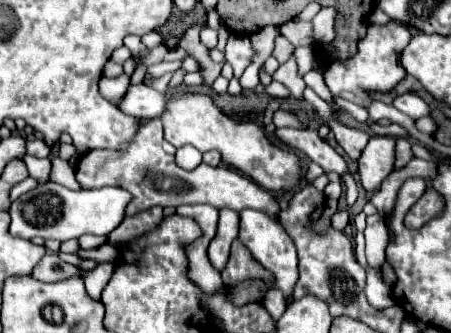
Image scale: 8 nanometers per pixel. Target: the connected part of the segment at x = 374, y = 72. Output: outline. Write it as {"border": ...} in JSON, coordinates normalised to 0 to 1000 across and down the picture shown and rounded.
{"border":[[[858,66],[858,72],[818,72],[809,114],[796,120],[792,162],[774,186],[734,186],[734,198],[721,210],[721,252],[747,294],[778,300],[805,324],[818,312],[818,270],[840,270],[840,276],[863,276],[880,246],[894,240],[902,222],[898,204],[889,198],[889,156],[907,132],[911,96],[898,72],[889,66]]]}

